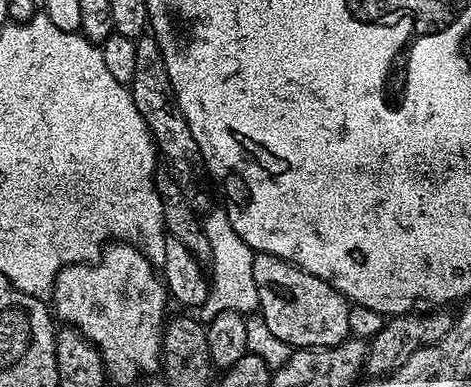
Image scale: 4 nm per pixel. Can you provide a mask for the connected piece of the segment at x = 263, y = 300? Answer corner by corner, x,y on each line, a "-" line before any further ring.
268,252
255,255
252,278
256,278
258,306
264,322
291,349
334,347
351,335
348,324
351,305
326,280

